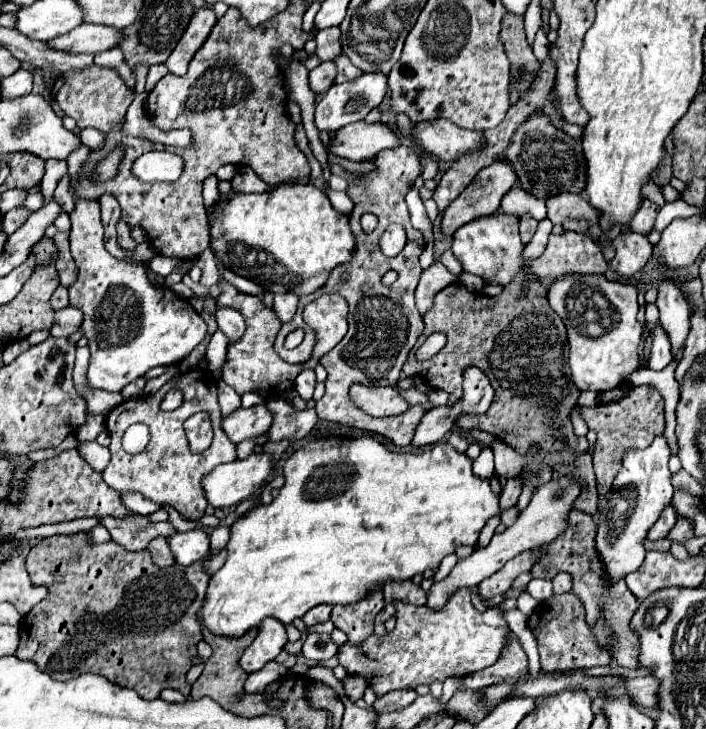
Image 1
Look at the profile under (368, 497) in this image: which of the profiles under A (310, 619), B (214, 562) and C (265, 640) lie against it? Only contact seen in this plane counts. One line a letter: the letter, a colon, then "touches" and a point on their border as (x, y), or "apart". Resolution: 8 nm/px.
A: touches (315, 606)
B: touches (222, 564)
C: touches (275, 618)

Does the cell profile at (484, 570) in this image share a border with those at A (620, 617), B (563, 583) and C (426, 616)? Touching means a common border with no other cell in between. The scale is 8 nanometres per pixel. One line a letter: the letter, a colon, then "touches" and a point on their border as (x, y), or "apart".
A: touches (564, 530)
B: apart
C: touches (447, 599)

